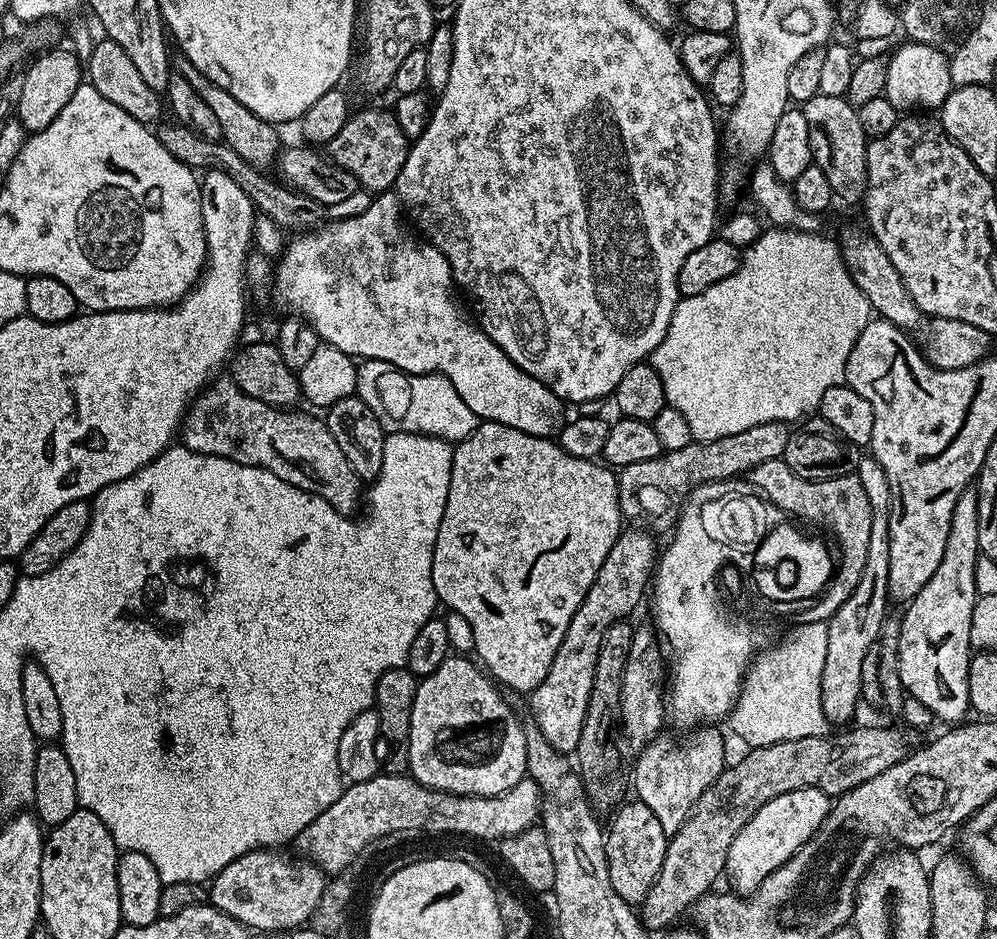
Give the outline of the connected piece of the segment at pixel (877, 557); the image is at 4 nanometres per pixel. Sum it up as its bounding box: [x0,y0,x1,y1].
[822,458,892,726]

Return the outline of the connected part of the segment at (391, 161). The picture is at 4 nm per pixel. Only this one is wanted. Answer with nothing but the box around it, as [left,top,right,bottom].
[326,108,410,194]

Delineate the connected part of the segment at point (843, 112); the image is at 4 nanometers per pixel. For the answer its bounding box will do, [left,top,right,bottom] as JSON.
[803,96,870,205]

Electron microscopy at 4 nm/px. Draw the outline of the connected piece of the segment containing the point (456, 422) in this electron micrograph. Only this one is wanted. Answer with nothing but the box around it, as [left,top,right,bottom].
[356,360,480,444]

